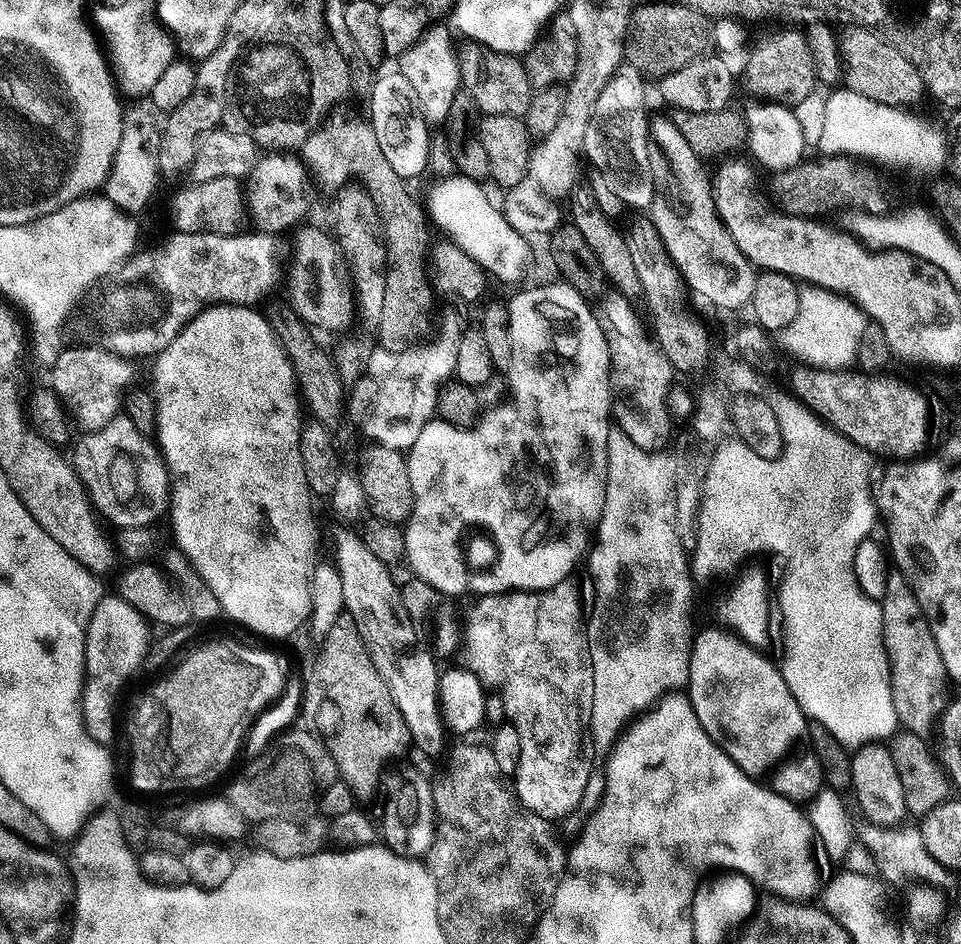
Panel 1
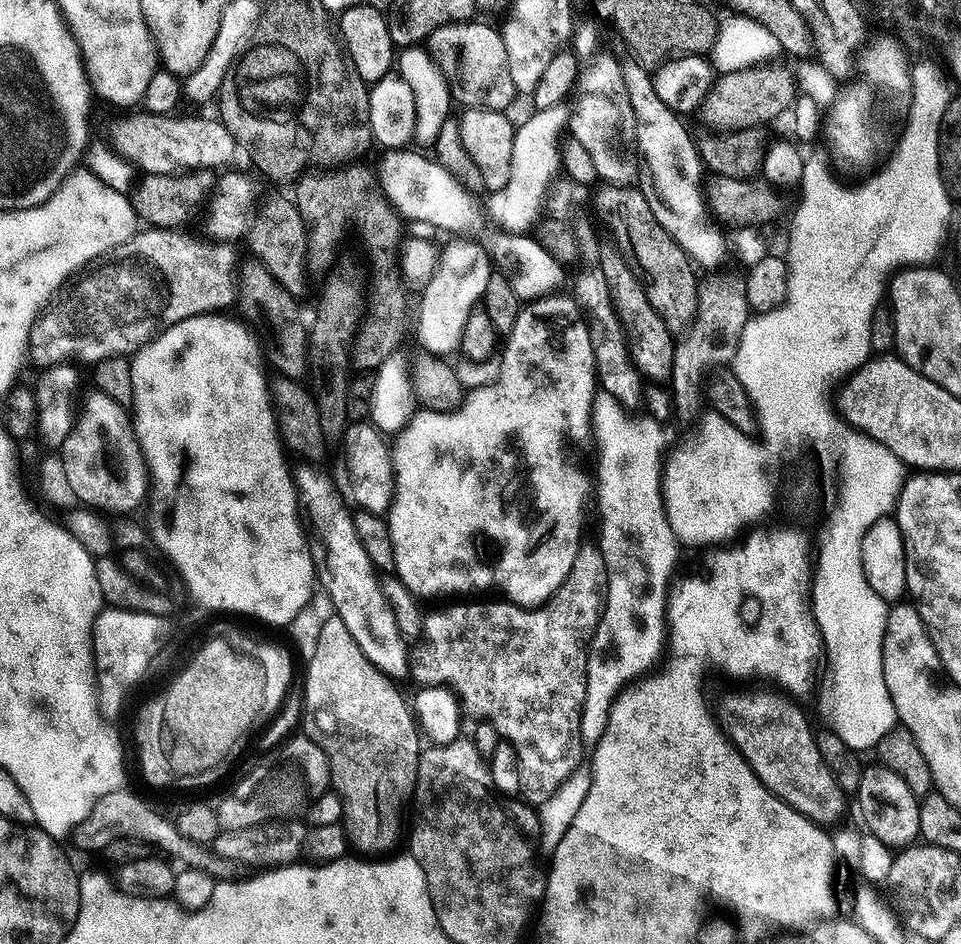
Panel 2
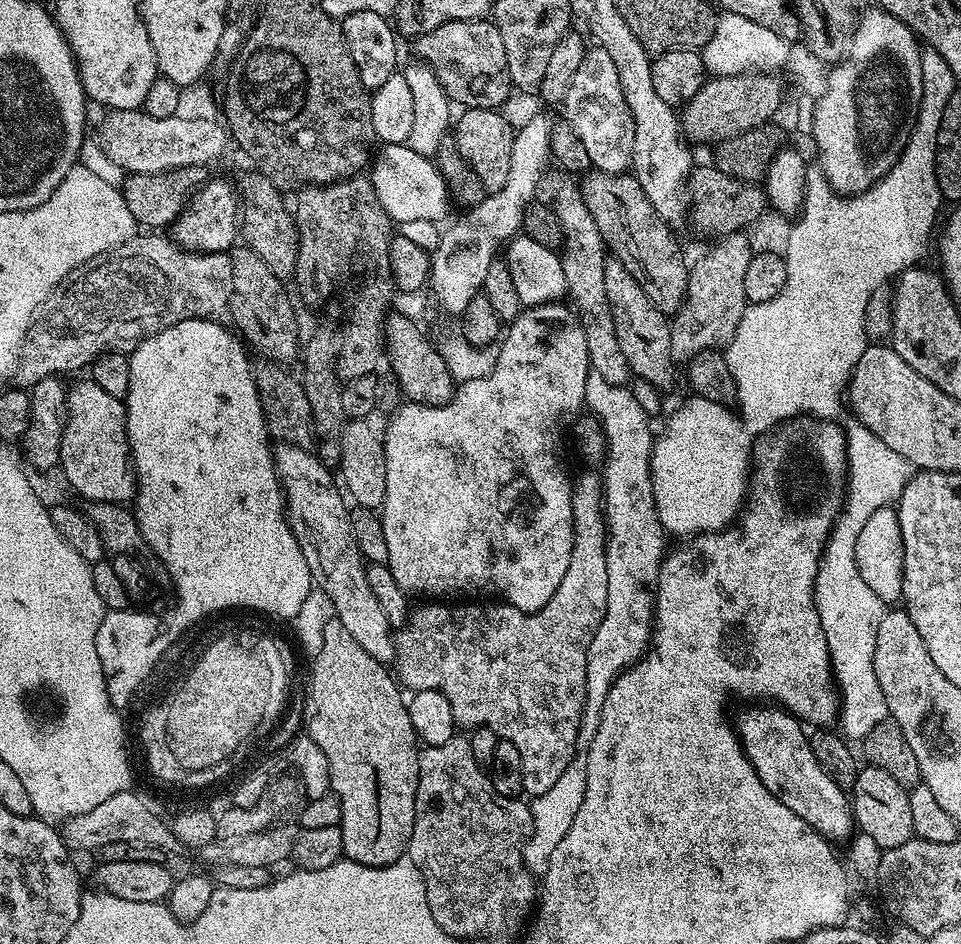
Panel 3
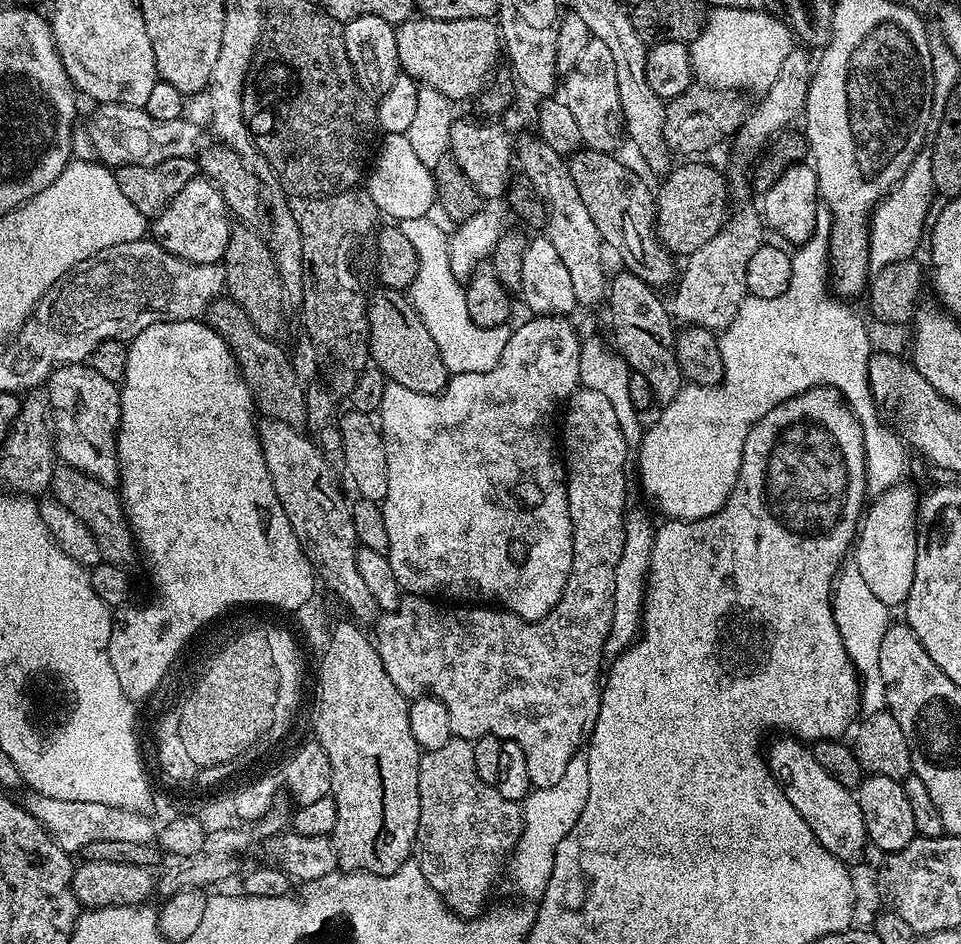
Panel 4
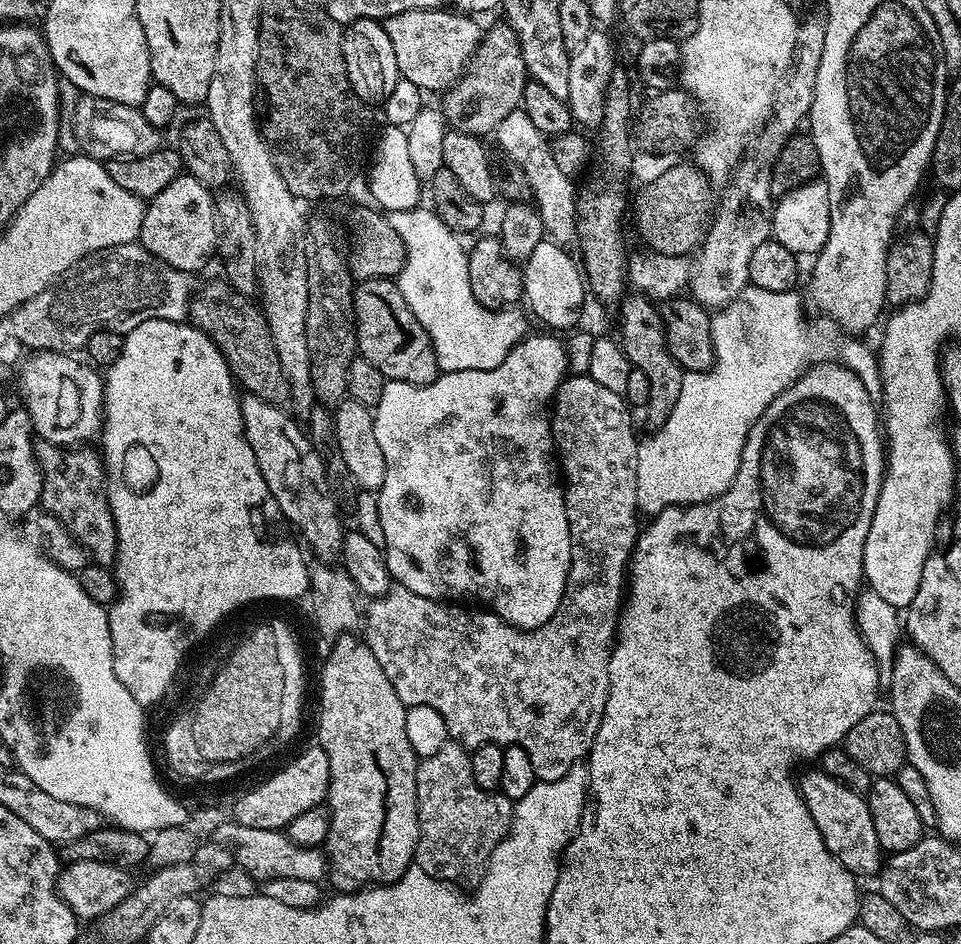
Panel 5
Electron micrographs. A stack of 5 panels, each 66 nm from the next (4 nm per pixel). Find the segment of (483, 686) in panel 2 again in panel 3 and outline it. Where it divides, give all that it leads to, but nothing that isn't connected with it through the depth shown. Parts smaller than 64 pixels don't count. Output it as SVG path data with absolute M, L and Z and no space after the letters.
M592 472L585 474L581 480L575 481L572 489L572 553L570 554L570 566L550 602L546 602L544 608L539 608L537 612L523 612L512 604L499 602L500 604L488 604L483 608L480 604L464 604L456 613L452 613L448 608L439 608L432 604L429 608L420 608L409 615L403 628L395 633L396 659L394 661L394 672L398 677L399 683L410 688L413 693L420 691L438 691L444 693L449 700L450 710L452 711L455 723L462 729L475 730L477 728L489 728L494 730L502 740L514 742L518 746L518 754L522 754L522 782L524 792L529 797L541 796L562 778L562 770L570 766L570 762L576 759L578 745L581 743L580 723L584 717L584 703L588 697L588 683L586 682L586 666L588 665L588 647L594 638L594 630L602 622L606 614L606 594L608 593L608 579L606 578L606 525L604 522L604 489L599 475Z

